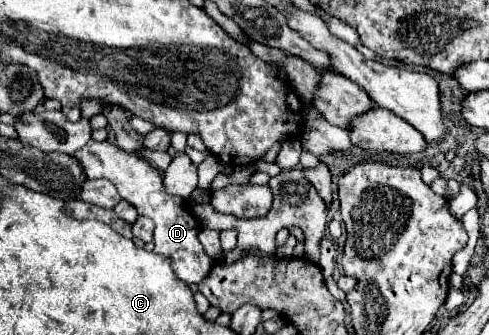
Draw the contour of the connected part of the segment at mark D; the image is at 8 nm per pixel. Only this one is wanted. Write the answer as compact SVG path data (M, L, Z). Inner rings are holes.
M90 141L82 151L74 155L82 167L88 179L108 179L118 187L118 193L122 199L132 203L142 217L150 217L156 223L154 231L154 251L160 255L166 255L174 261L176 275L186 283L200 283L206 279L214 267L214 261L206 255L202 243L198 241L198 219L190 213L188 203L182 197L168 195L164 191L162 175L144 159L140 159L134 153L126 153L118 149L116 145L108 141Z

